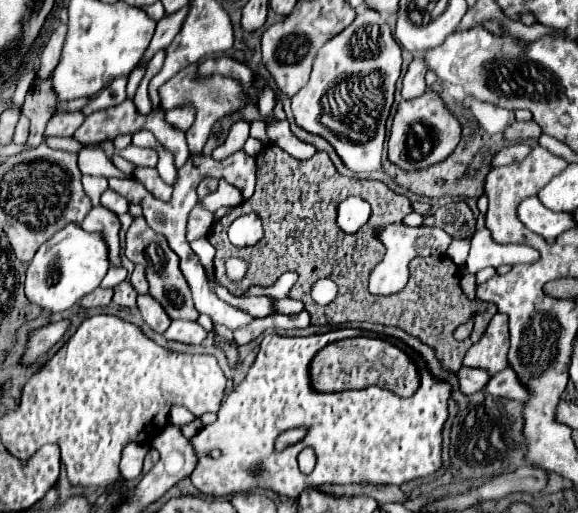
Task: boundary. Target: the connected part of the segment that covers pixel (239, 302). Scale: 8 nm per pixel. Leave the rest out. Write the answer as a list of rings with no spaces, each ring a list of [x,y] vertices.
[[[213,281],[215,285],[215,295],[225,301],[227,305],[241,309],[245,313],[249,313],[251,317],[265,317],[267,313],[271,313],[271,299],[269,297],[235,297],[233,293],[229,293],[225,287],[217,285],[217,281]]]

